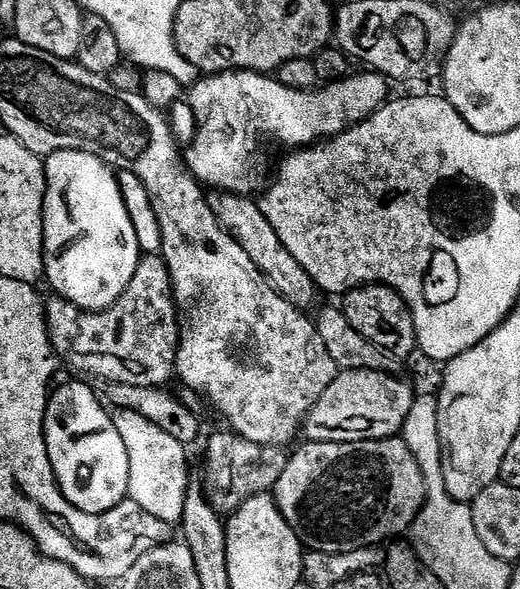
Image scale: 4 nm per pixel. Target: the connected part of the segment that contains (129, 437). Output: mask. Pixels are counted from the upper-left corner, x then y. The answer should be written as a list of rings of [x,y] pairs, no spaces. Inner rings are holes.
[[[115,408],[111,416],[116,431],[121,434],[122,441],[127,446],[128,460],[131,461],[128,478],[129,498],[165,526],[181,524],[185,513],[185,499],[191,484],[188,473],[188,447],[136,410]]]

